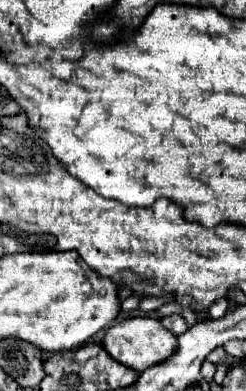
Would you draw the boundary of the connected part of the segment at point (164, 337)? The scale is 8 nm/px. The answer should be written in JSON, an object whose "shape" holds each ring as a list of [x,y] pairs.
{"shape":[[[133,316],[133,318],[127,318],[127,320],[111,326],[105,332],[101,346],[109,352],[109,356],[113,360],[117,360],[123,366],[129,366],[137,372],[143,372],[145,368],[169,358],[169,354],[173,354],[173,350],[177,348],[177,338],[173,334],[169,334],[169,330],[165,330],[159,320],[149,318],[149,316]]]}

